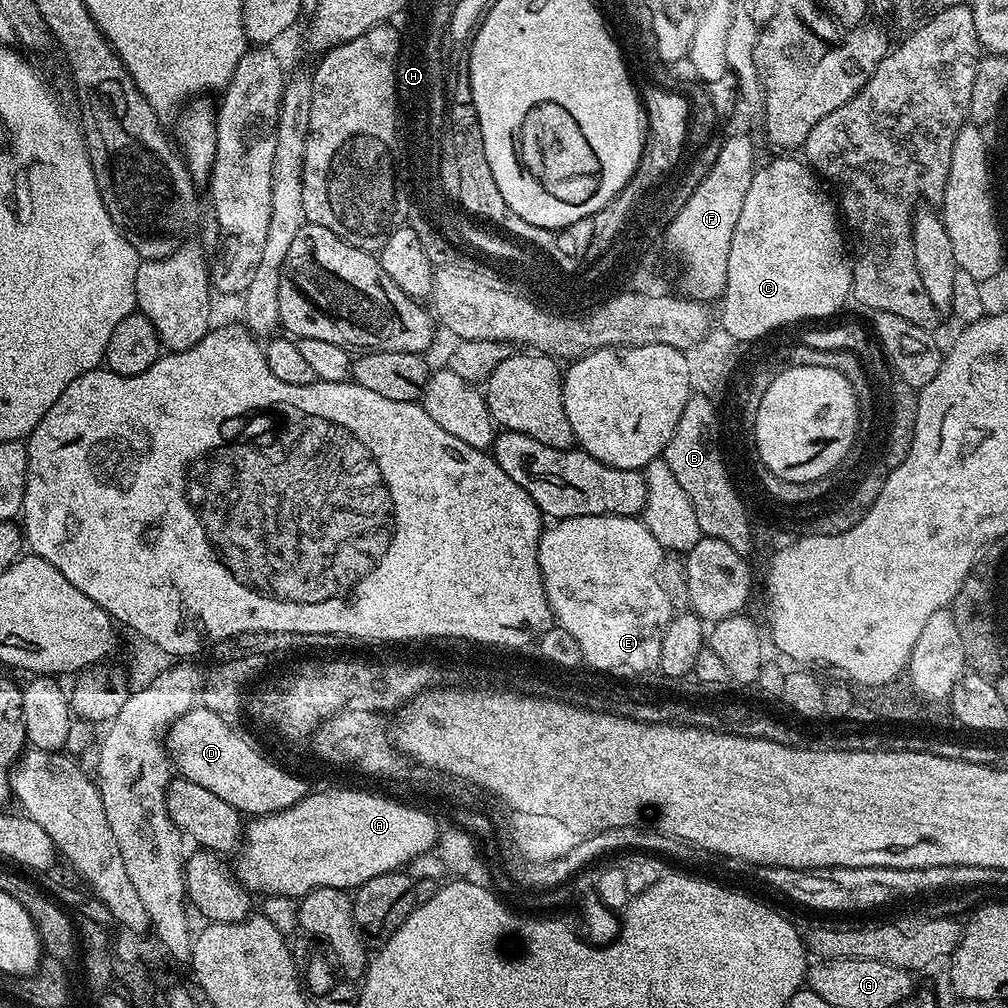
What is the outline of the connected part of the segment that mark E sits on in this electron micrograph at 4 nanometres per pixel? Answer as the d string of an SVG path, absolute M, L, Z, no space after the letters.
M579 516L578 518L557 520L551 526L553 528L545 527L541 531L538 542L538 564L555 623L564 628L566 634L572 635L574 642L578 642L581 661L585 665L589 664L596 672L609 672L612 676L640 676L643 672L652 671L655 673L660 666L662 638L666 634L666 626L670 626L674 615L670 606L670 598L666 598L666 590L662 590L660 581L660 566L666 559L666 552L661 548L658 538L654 538L654 534L650 534L643 519L634 516Z

